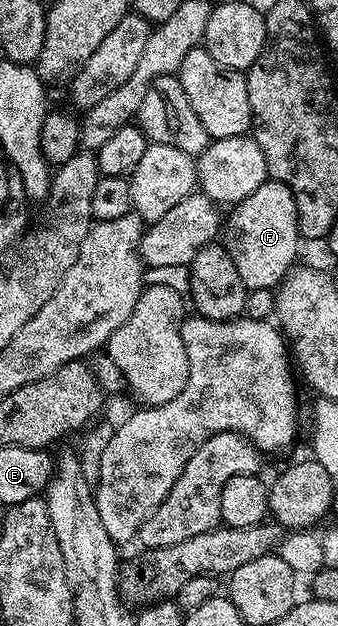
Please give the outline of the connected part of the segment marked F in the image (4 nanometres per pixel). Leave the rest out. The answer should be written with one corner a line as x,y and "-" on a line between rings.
266,179
256,186
248,198
229,209
230,217
224,220
224,243
240,282
248,290
254,288
277,289
286,273
295,265
298,256
298,219
296,198
288,186
279,180

